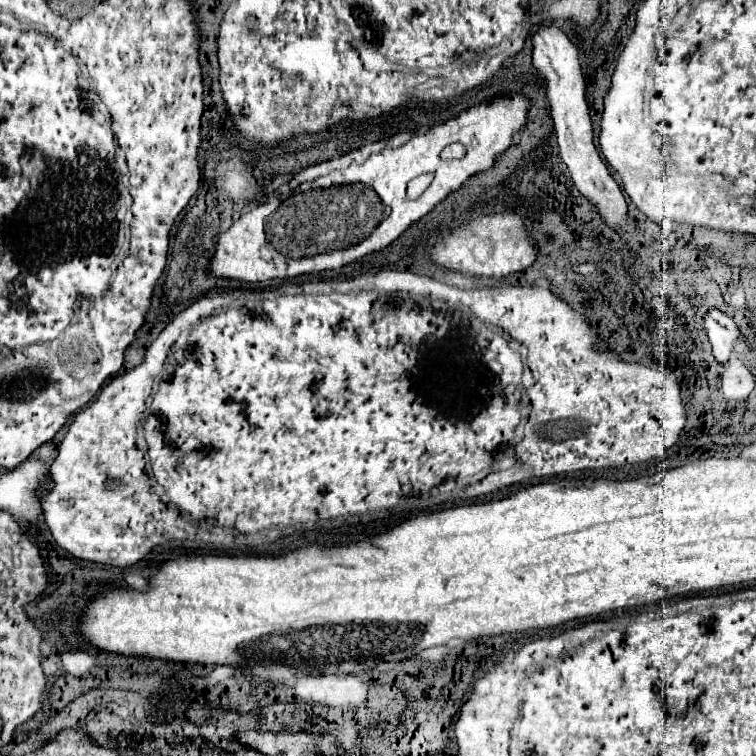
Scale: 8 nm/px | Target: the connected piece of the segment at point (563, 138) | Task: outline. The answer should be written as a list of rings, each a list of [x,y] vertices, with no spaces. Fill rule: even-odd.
[[[555,25],[539,27],[531,39],[533,39],[533,65],[547,79],[547,97],[551,103],[551,115],[555,123],[561,159],[569,167],[575,187],[597,207],[605,223],[611,229],[617,229],[617,225],[623,225],[627,219],[625,199],[621,195],[619,185],[609,175],[593,143],[593,129],[591,129],[591,119],[589,119],[589,107],[585,103],[585,81],[581,75],[579,59],[577,59],[577,47],[569,41],[565,31]]]

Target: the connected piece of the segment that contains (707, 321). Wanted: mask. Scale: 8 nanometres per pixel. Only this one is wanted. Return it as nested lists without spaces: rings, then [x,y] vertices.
[[[709,309],[703,317],[703,327],[707,331],[707,339],[713,347],[713,357],[719,363],[725,363],[729,359],[729,353],[733,351],[733,343],[739,339],[739,329],[733,323],[731,317],[727,317],[719,309]]]

